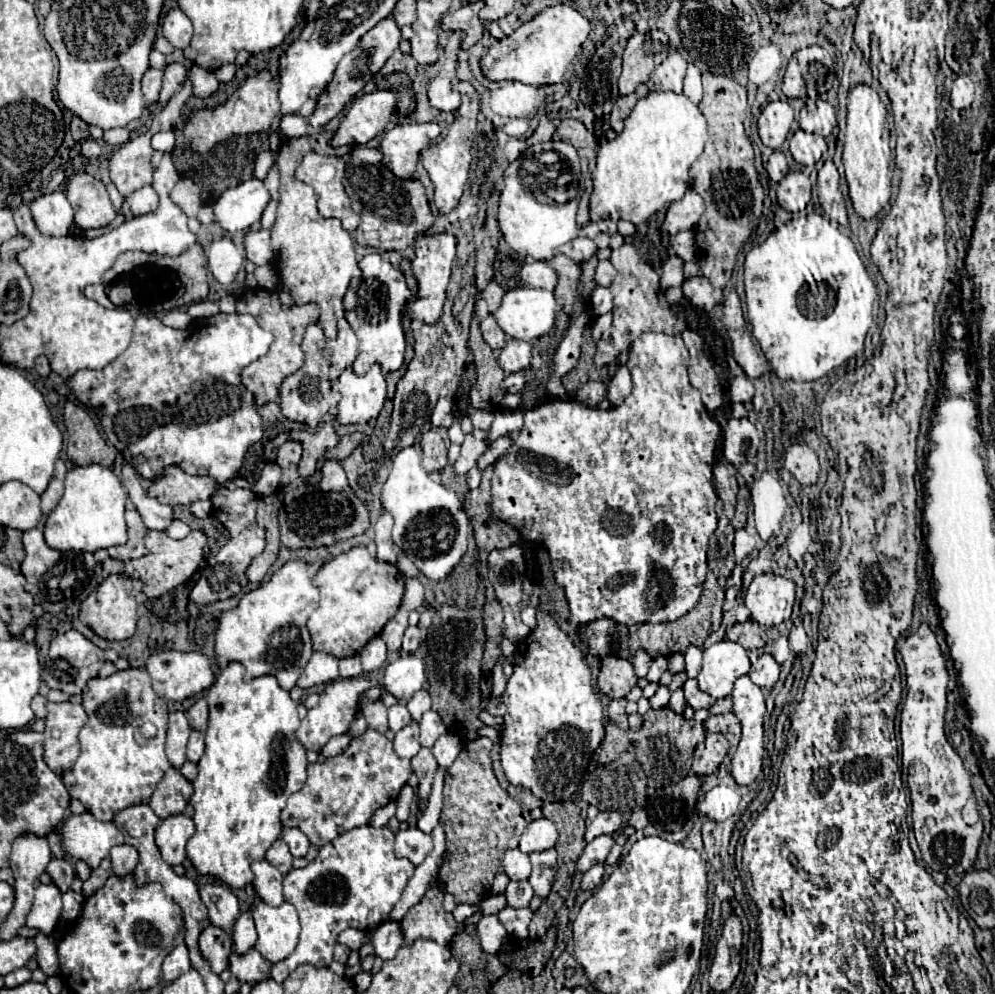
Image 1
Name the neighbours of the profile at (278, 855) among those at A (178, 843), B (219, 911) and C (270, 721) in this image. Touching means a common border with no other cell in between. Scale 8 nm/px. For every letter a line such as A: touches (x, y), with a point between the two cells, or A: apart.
A: apart
B: apart
C: touches (270, 846)

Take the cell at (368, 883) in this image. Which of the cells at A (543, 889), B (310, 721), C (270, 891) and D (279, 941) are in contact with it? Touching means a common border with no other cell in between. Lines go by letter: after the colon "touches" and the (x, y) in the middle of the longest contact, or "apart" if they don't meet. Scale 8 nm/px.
A: apart
B: apart
C: touches (281, 889)
D: touches (299, 931)

